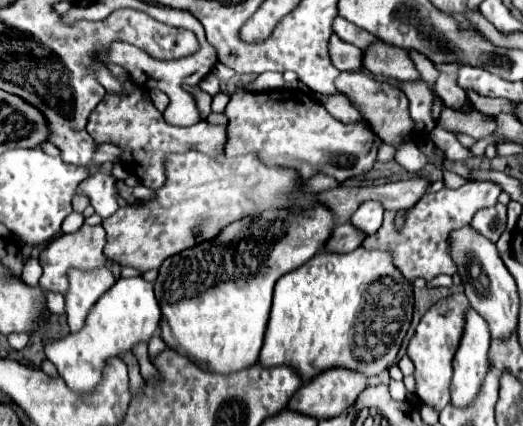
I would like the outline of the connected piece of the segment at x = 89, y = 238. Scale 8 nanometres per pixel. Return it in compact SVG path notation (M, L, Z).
M83 224L81 230L77 230L73 234L61 234L55 240L51 240L39 256L41 266L43 266L43 276L39 280L39 286L45 292L65 294L67 292L67 272L71 268L79 268L79 270L87 272L87 270L99 270L99 268L107 266L107 256L103 254L105 242L107 242L105 228L103 226L89 226L89 224Z

